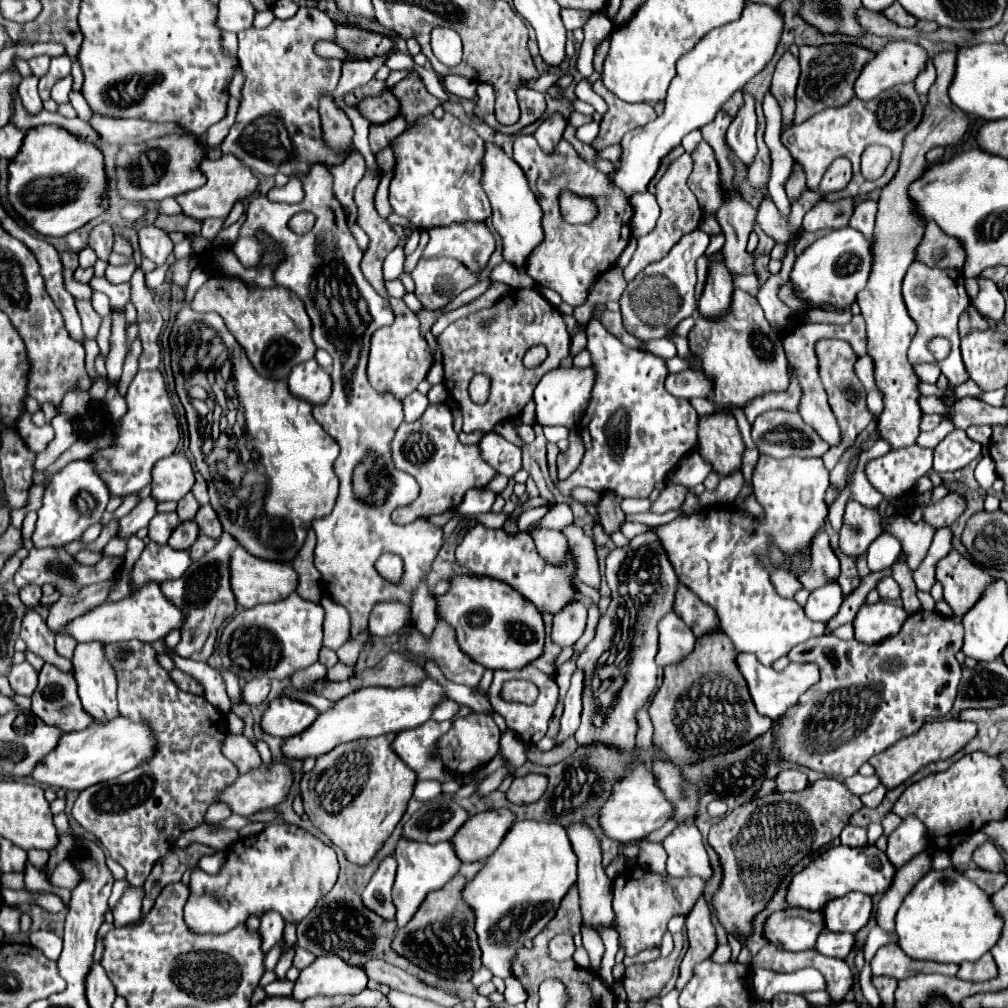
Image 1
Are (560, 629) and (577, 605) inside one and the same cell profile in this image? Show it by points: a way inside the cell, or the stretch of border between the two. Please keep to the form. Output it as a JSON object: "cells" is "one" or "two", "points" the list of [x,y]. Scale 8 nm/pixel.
{"cells":"one","points":[[571,609]]}

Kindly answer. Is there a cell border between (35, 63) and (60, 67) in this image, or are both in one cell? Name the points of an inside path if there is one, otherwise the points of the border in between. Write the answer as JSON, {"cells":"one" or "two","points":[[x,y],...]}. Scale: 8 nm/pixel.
{"cells":"two","points":[[39,77],[45,76],[45,74],[47,74],[47,72],[49,71],[51,58]]}

